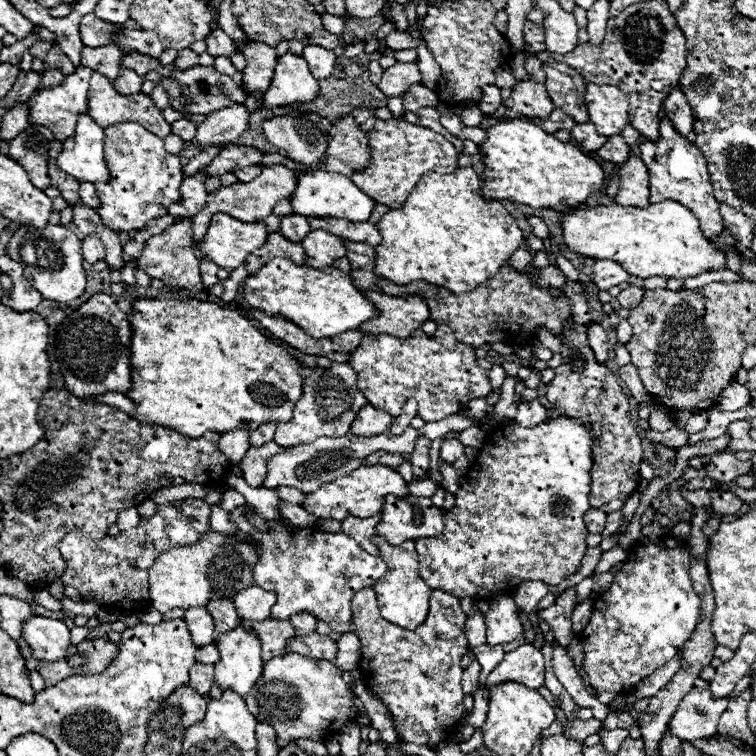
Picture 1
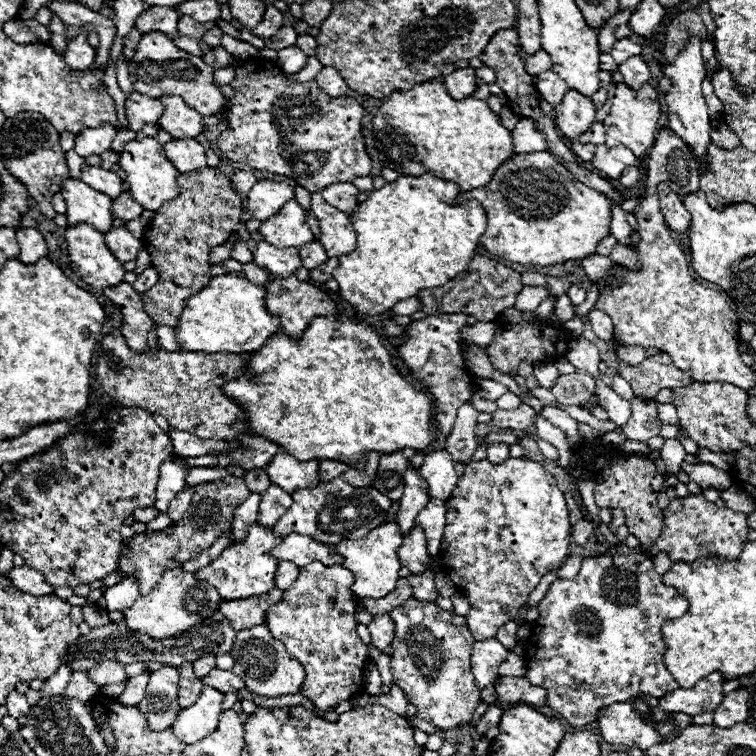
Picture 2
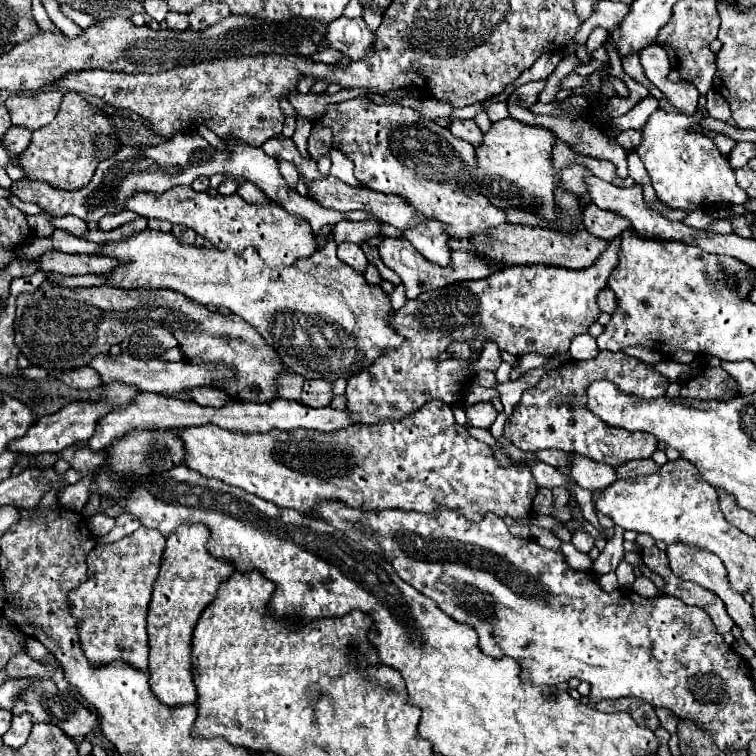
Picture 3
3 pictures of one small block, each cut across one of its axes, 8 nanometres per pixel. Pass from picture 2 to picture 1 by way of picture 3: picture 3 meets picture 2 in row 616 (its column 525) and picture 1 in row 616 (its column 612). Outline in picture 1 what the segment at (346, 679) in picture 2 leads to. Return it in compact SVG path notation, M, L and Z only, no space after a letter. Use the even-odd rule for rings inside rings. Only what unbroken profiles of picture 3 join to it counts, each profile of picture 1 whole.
M248 586L240 590L232 598L236 612L242 620L268 620L270 618L270 608L276 602L274 592L266 592L258 586Z

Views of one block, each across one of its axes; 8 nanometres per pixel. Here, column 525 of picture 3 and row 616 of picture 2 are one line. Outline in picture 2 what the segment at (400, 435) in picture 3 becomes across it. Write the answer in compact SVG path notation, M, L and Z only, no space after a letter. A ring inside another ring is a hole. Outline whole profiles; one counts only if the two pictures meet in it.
M508 458L500 464L490 464L488 460L480 460L480 462L470 462L464 468L464 474L458 478L458 484L450 496L450 500L446 502L446 528L444 528L444 538L442 538L442 548L440 548L440 568L442 572L454 582L456 590L468 598L470 602L470 612L466 614L466 624L472 632L472 636L476 640L486 640L486 638L494 638L498 628L504 626L506 622L512 622L518 618L520 608L526 604L530 592L538 586L540 578L544 574L548 574L554 568L560 568L568 556L568 544L570 544L570 518L568 518L568 508L564 502L564 494L558 490L552 474L548 474L538 462L534 460L526 460L526 458Z

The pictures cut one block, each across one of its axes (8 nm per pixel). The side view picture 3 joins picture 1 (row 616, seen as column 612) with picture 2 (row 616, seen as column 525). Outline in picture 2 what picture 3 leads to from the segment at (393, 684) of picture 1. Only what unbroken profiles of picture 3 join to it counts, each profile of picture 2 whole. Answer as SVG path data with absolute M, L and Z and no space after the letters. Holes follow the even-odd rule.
M414 598L394 608L390 616L396 622L394 640L390 644L394 682L400 684L410 704L418 708L418 716L442 730L470 722L480 704L480 690L470 672L470 652L476 642L470 630L466 626L454 626L450 612Z

